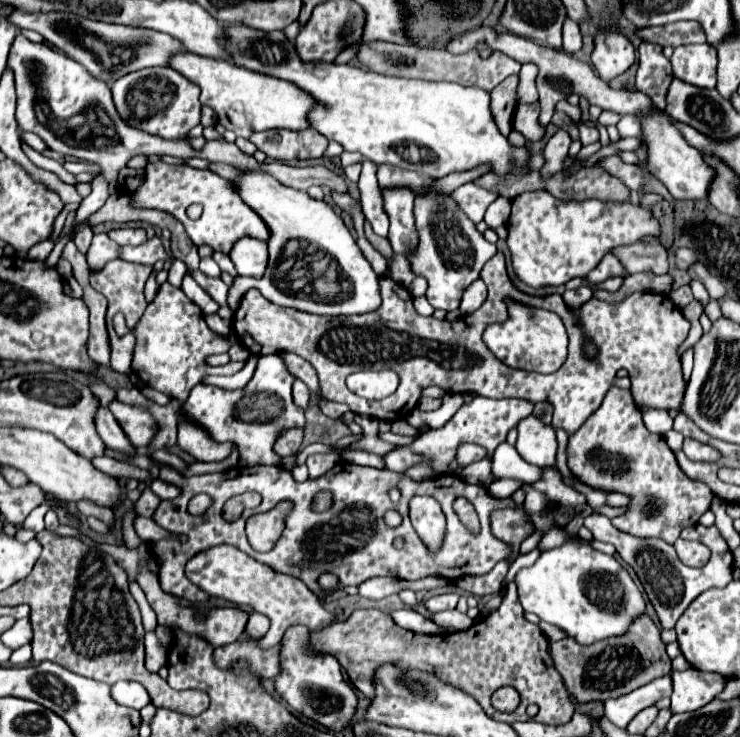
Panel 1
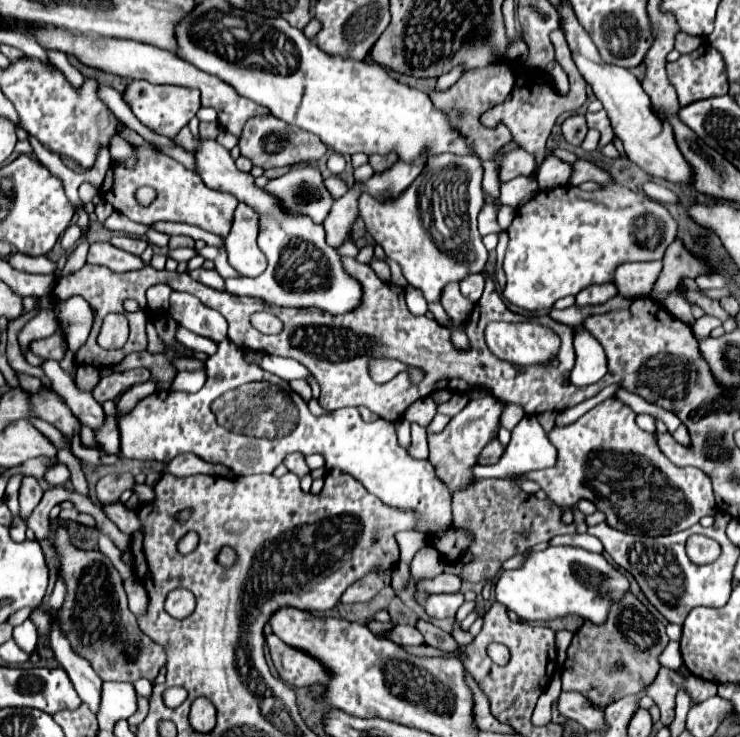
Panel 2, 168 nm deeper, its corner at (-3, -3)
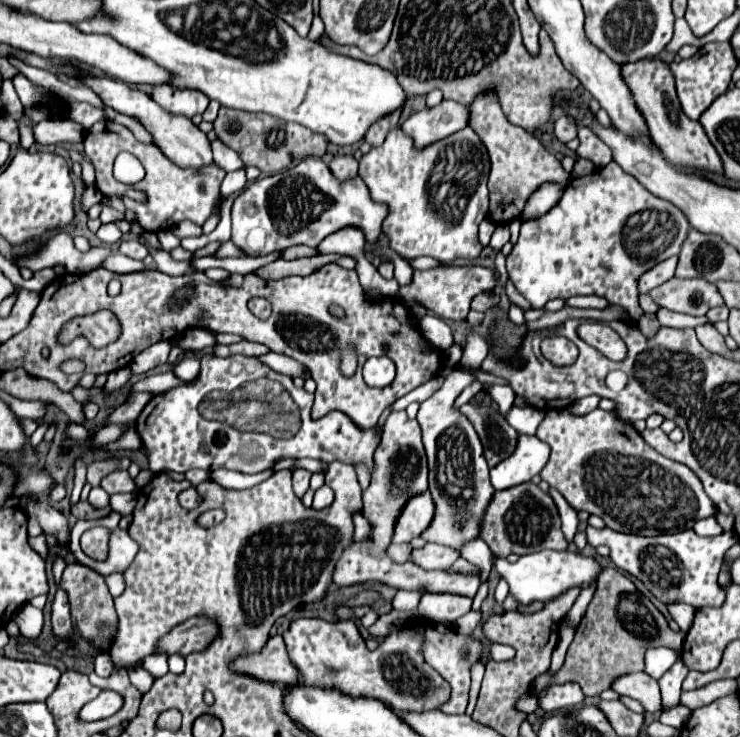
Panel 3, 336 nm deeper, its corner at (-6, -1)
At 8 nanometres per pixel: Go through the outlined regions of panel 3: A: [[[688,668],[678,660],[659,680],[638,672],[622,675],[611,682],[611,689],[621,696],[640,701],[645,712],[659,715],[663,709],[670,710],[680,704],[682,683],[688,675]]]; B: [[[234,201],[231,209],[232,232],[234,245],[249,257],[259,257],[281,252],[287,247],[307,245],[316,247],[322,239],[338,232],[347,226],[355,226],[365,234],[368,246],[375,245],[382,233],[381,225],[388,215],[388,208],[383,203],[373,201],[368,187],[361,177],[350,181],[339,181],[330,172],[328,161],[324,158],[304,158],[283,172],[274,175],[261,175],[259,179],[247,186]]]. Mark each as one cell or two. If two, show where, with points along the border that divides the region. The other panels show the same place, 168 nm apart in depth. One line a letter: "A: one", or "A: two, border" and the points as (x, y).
A: two, border (658, 680), (660, 700), (663, 708)
B: one

